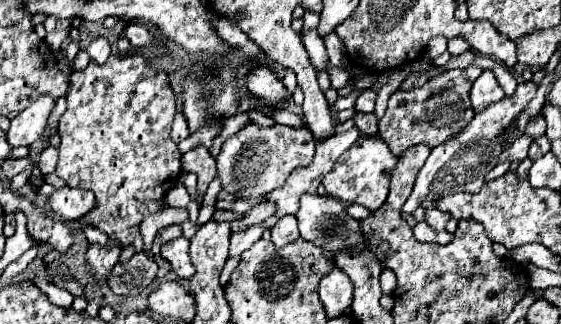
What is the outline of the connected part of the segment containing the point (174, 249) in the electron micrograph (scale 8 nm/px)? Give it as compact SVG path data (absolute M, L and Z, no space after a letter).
M185 237L163 243L161 245L161 257L171 263L171 269L181 279L189 279L195 273L195 267L189 259L189 239L185 239Z

